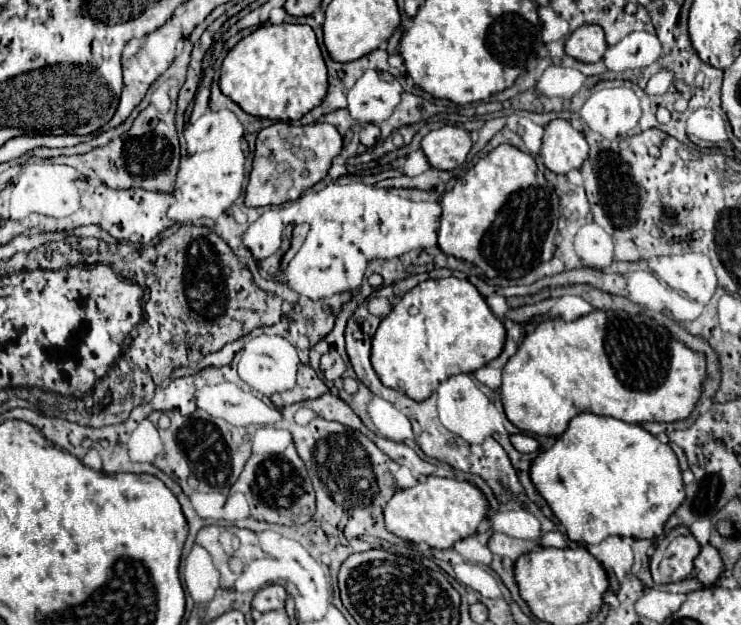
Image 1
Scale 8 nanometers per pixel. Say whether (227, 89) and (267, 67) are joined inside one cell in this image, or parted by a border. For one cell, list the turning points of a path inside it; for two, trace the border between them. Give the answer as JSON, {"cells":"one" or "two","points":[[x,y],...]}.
{"cells":"one","points":[[230,76]]}

